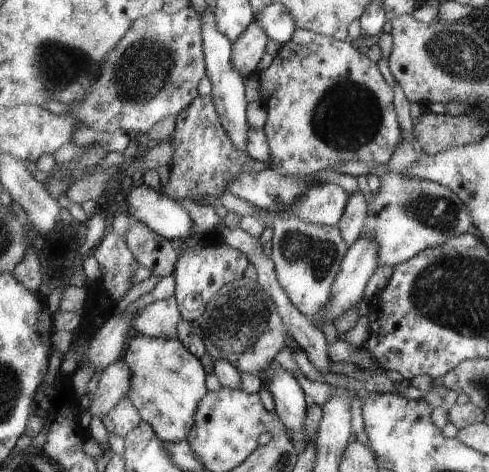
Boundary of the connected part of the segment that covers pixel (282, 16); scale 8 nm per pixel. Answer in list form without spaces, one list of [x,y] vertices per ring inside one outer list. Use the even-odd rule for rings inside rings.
[[[272,4],[255,16],[262,30],[266,30],[268,39],[279,42],[281,45],[292,40],[294,32],[298,30],[294,16],[282,4]]]

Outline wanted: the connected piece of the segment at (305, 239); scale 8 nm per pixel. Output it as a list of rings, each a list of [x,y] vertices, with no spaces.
[[[275,214],[270,220],[274,237],[268,247],[278,283],[296,309],[312,318],[320,314],[320,310],[326,310],[326,306],[330,306],[334,280],[341,271],[342,261],[350,245],[334,226],[312,224],[296,216],[282,218]]]

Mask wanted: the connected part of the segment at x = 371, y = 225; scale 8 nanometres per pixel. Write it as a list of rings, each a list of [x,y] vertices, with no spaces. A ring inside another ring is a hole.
[[[398,82],[394,86],[394,91],[396,92],[394,107],[397,108],[398,119],[401,120],[404,140],[387,163],[393,169],[382,174],[379,180],[380,190],[374,194],[374,200],[369,204],[366,226],[361,235],[372,236],[378,242],[380,266],[386,265],[393,269],[426,249],[441,246],[453,236],[468,233],[468,229],[473,226],[473,219],[456,192],[430,180],[402,176],[401,170],[419,155],[420,151],[417,149],[417,143],[412,140],[415,122],[410,116],[410,100],[406,98]]]

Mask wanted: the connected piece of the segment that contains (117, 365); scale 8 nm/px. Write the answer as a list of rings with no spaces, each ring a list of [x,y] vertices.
[[[123,358],[104,369],[96,392],[89,396],[91,402],[87,412],[91,417],[104,417],[122,398],[128,397],[132,390],[132,377],[132,370]]]

